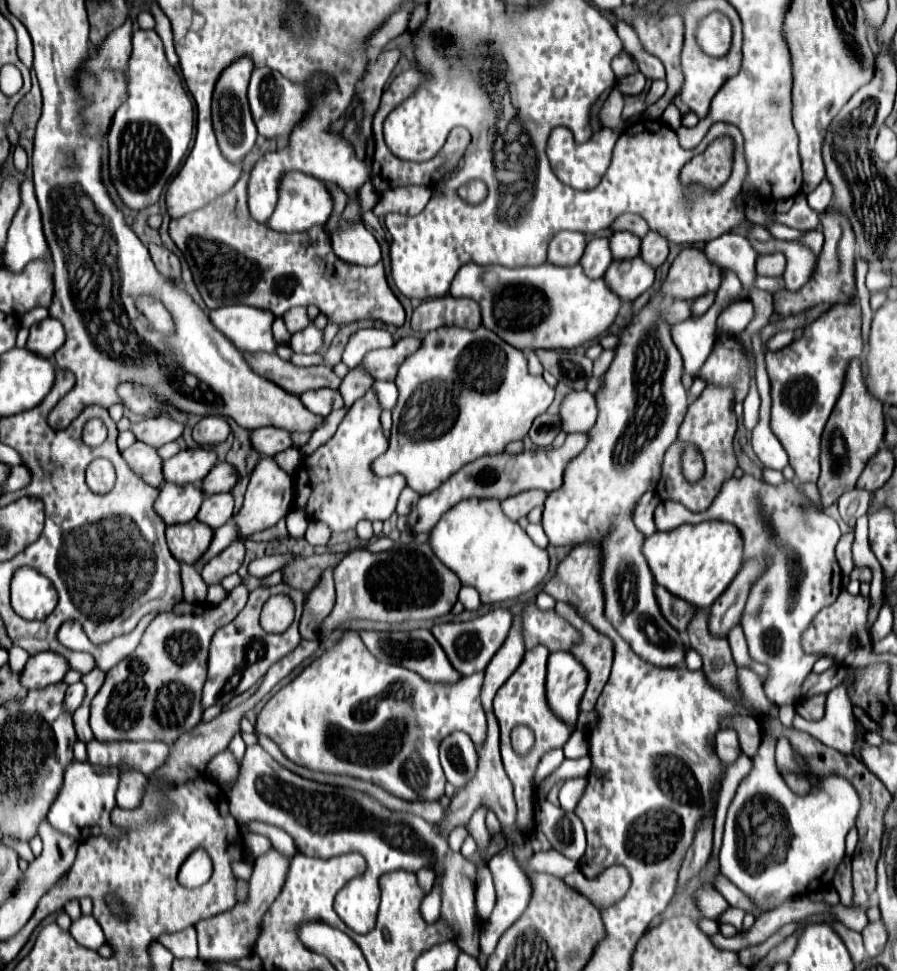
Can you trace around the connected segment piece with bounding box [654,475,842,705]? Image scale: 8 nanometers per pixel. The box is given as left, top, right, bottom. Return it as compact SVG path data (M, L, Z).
M752 475L728 479L714 503L702 513L692 513L674 501L662 501L656 507L654 519L658 531L670 531L684 523L694 525L710 519L728 521L740 529L744 561L758 559L760 555L766 557L770 551L772 565L752 583L746 607L740 615L740 625L752 659L768 667L768 675L764 677L764 691L768 699L776 705L796 703L802 697L804 679L822 657L821 654L809 655L802 651L802 631L812 623L814 615L832 605L841 592L842 573L834 555L834 547L840 539L838 523L808 499L796 481L784 481L772 487Z

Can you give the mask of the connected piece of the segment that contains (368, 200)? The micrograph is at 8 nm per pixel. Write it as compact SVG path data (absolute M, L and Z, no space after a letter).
M368 181L368 183L360 189L360 207L362 207L362 213L368 211L368 209L372 209L376 203L378 203L378 195L376 195L372 183Z

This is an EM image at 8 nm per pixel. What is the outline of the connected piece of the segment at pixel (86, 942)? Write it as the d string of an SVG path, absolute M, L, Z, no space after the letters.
M82 915L78 921L74 921L72 927L70 927L70 933L86 949L94 949L96 951L106 943L102 927L98 925L98 921L92 915L90 917Z

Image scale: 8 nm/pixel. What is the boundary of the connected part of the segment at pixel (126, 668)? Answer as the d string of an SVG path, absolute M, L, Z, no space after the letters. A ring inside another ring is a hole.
M244 583L234 587L228 597L218 605L208 603L186 603L182 601L178 609L170 613L160 613L152 619L152 623L146 627L140 645L136 651L126 657L122 663L112 667L106 673L104 685L96 693L90 705L90 727L94 731L94 737L100 741L164 741L166 745L174 743L184 731L190 731L196 727L202 719L202 687L206 683L208 673L208 647L210 639L222 625L230 623L246 605L248 589Z

